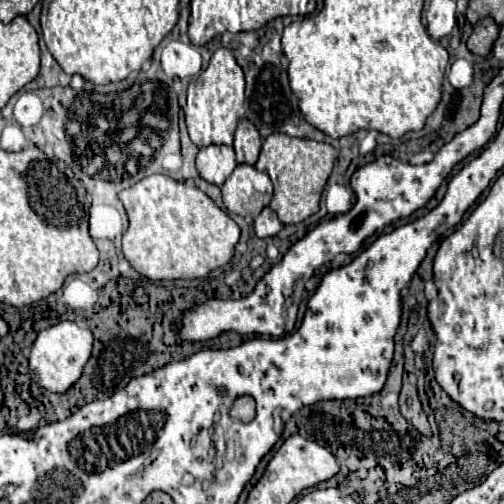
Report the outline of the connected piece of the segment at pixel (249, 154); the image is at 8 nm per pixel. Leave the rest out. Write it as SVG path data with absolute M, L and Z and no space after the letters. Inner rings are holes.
M242 119L238 123L236 135L234 135L234 151L236 151L236 161L238 163L248 163L254 165L262 147L262 137L258 129L254 127L252 121Z

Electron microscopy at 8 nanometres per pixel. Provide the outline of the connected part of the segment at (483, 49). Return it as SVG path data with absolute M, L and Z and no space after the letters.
M486 17L474 25L474 33L468 39L468 49L474 55L488 55L492 51L494 41L498 39L500 27L492 17Z

